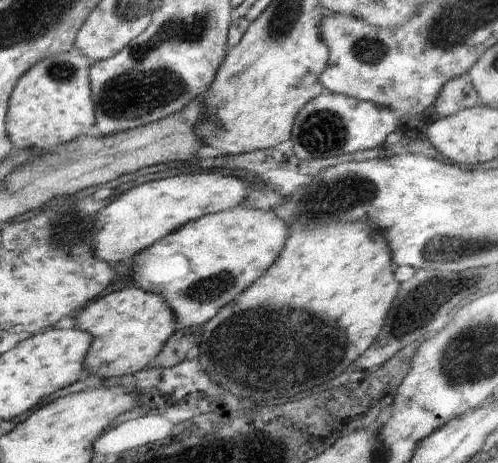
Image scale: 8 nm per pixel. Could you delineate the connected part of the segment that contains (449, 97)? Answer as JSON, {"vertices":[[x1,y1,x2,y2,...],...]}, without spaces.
{"vertices":[[459,76,451,78,444,84,434,106,438,114,449,117,458,114,462,109,478,104,481,104,481,98,478,96,473,84,468,82,466,78]]}

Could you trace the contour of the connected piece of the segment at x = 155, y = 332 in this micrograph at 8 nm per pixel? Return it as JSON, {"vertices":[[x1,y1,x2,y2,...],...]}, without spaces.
{"vertices":[[134,288,116,290,85,305,74,315,75,327,93,337,83,368,100,378,128,376,150,364,177,330,169,304,159,294]]}

